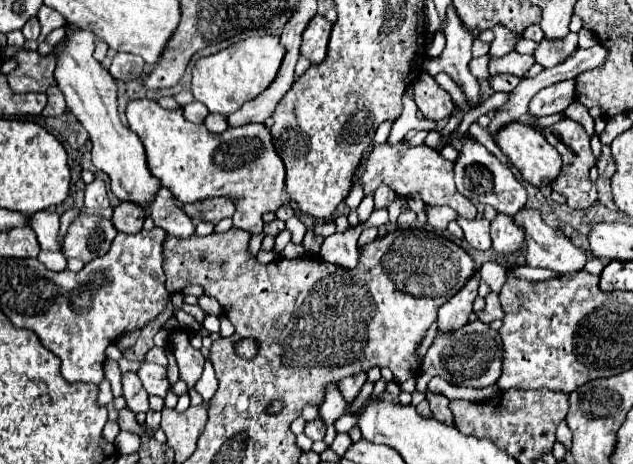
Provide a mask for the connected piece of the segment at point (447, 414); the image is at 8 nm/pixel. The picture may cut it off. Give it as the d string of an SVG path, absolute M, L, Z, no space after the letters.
M427 390L427 400L429 400L429 404L431 404L433 416L435 416L439 422L449 424L449 426L455 426L453 414L451 414L451 410L449 410L449 406L447 406L447 396L443 396L443 394L431 394L431 392Z

